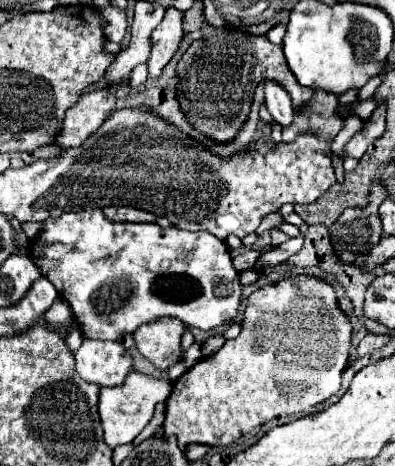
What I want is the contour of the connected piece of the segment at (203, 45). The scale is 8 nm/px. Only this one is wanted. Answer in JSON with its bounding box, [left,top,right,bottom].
[177,27,315,143]

